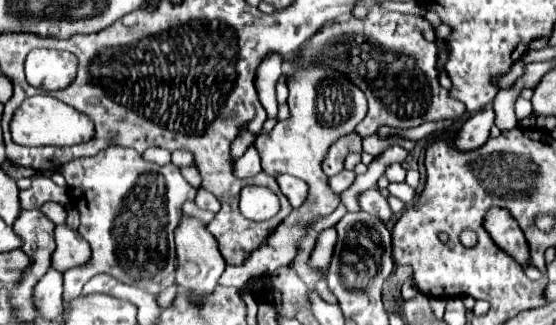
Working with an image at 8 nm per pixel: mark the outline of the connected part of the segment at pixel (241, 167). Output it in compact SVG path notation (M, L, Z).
M250 146L248 150L246 150L246 154L242 156L242 158L238 158L236 160L236 176L238 178L248 178L248 176L254 176L254 174L258 174L260 170L262 170L262 160L260 160L260 156L258 156L258 150L254 148L254 146Z

